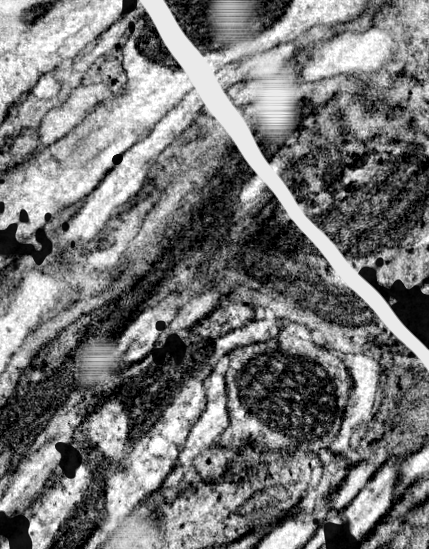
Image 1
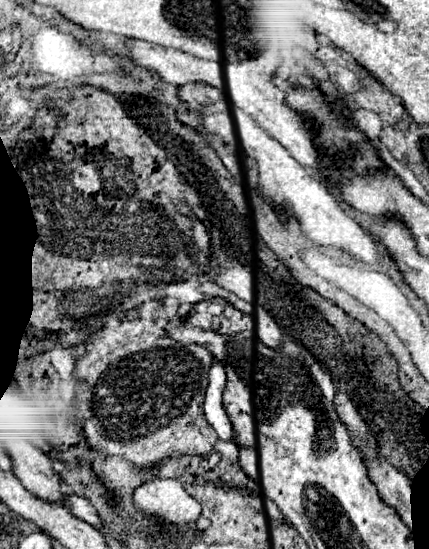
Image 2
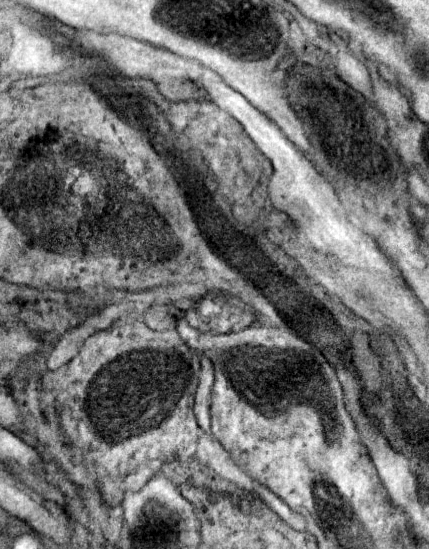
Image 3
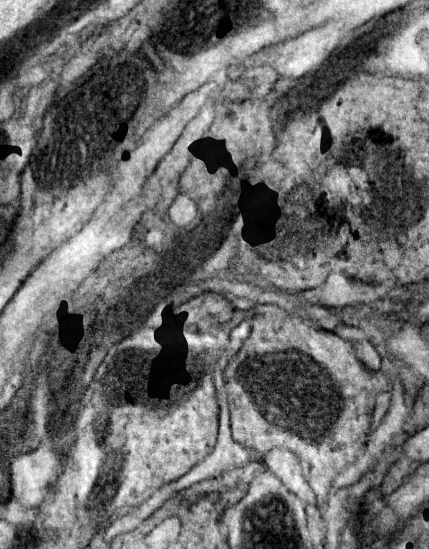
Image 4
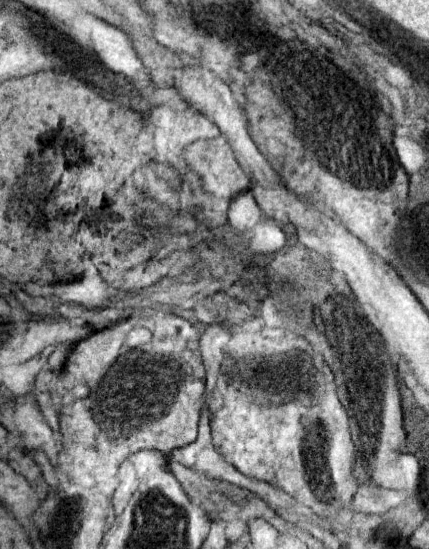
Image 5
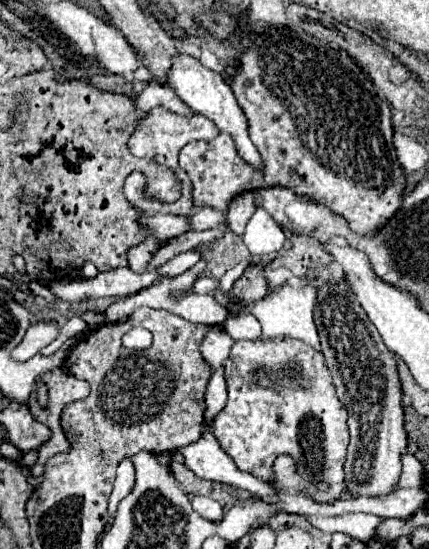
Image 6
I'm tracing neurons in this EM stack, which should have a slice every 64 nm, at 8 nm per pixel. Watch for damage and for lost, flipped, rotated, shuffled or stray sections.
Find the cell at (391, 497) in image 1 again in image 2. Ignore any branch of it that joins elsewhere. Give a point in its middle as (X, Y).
(31, 465)

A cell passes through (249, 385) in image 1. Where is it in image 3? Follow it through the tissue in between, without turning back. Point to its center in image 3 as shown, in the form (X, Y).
(129, 395)

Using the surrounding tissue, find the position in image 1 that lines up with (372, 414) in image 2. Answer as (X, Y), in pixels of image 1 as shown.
(39, 419)

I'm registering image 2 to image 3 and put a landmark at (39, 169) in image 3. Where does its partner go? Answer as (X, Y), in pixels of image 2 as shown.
(46, 168)

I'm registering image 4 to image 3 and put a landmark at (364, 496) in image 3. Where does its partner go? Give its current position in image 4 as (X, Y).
(64, 496)

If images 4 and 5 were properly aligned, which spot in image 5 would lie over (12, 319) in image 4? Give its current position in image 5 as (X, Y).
(416, 319)

